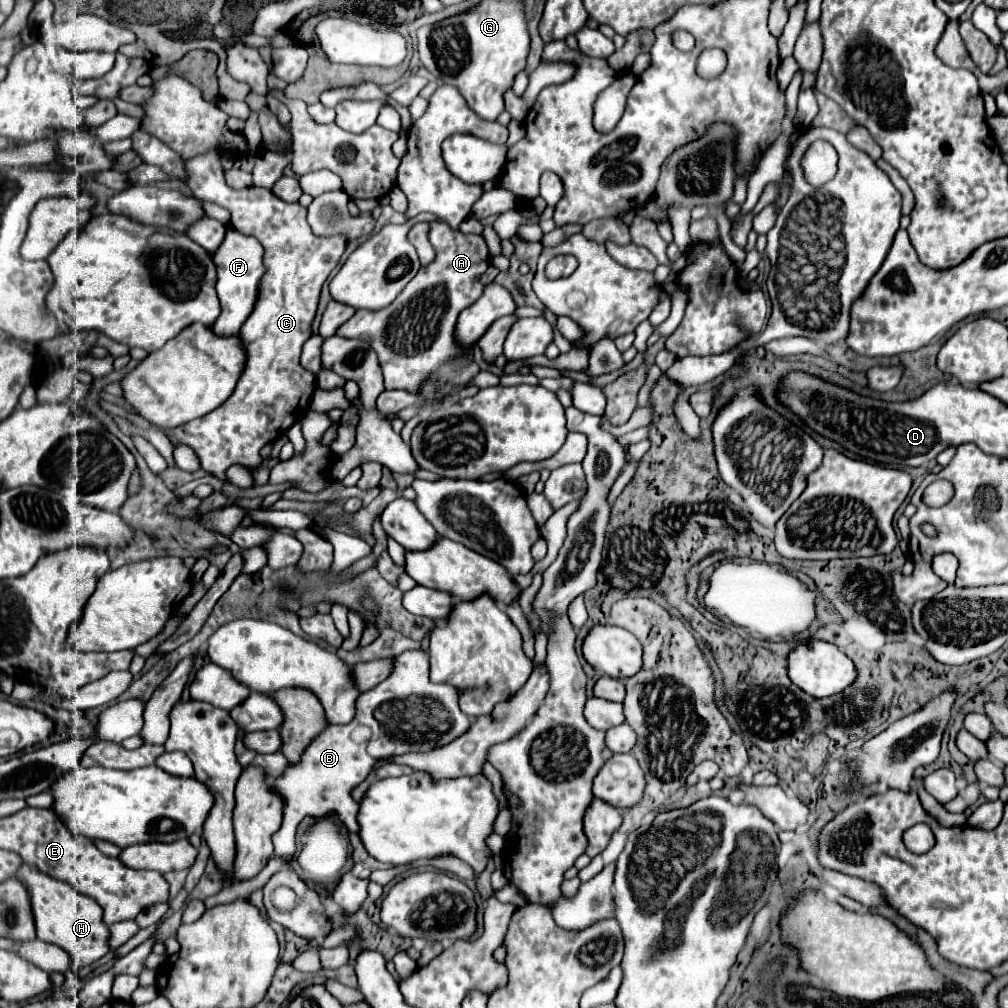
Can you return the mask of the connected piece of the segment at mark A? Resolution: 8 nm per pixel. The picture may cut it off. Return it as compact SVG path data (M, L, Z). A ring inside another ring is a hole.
M430 221L428 239L436 249L434 261L416 273L396 301L374 313L356 311L336 331L340 337L362 339L370 343L378 355L384 373L384 385L412 393L438 365L460 355L460 349L452 339L456 317L484 293L478 277L490 267L490 253L482 235L466 235L462 231L452 231L444 221ZM414 335L428 335L430 343L434 341L434 357L420 357L422 345L414 345Z

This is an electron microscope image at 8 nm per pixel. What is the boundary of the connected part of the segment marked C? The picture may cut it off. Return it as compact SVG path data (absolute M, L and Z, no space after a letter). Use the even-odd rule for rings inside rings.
M186 161L186 173L186 185L196 199L206 199L228 209L232 227L256 237L264 245L266 273L258 285L254 311L240 329L248 359L236 391L218 409L168 433L172 443L186 443L198 453L206 473L224 481L226 469L234 463L244 467L260 465L260 449L266 443L274 443L308 413L316 377L300 367L300 351L312 335L310 323L318 307L322 283L342 257L346 239L342 235L316 237L306 221L306 207L298 201L288 203L270 189L254 185L240 191L232 187L210 187L210 177L194 177L194 161Z

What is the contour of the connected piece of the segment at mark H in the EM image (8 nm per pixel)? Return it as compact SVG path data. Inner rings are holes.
M28 863L20 865L14 879L24 883L30 893L38 939L66 949L72 957L72 971L78 971L108 953L108 927L104 925L102 911L94 899L80 895L74 887L70 887L70 883L58 881Z

